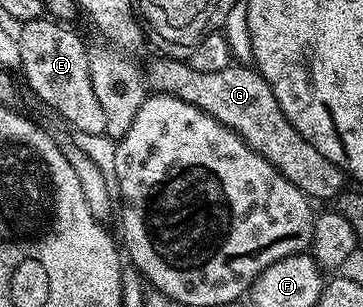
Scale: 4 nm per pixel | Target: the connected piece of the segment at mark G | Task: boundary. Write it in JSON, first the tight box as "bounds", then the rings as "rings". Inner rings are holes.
{"bounds":[147,58,347,200],"rings":[[[153,58],[147,65],[147,86],[150,91],[158,94],[170,94],[179,100],[187,100],[187,104],[195,104],[203,112],[207,112],[219,124],[231,128],[240,136],[247,145],[259,156],[263,156],[276,170],[280,172],[295,188],[304,192],[306,198],[316,200],[316,198],[336,199],[342,191],[346,189],[347,175],[344,170],[340,170],[319,148],[315,148],[287,120],[287,116],[279,108],[279,100],[275,100],[275,92],[271,92],[271,84],[263,80],[263,76],[257,69],[249,64],[231,64],[219,72],[195,72],[195,68],[189,66],[188,61],[177,58]]]}

